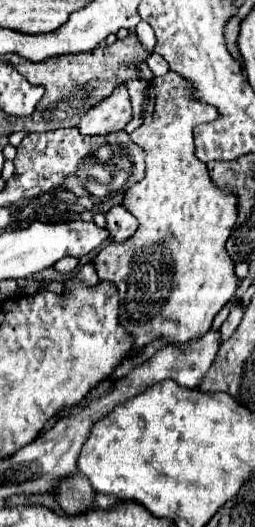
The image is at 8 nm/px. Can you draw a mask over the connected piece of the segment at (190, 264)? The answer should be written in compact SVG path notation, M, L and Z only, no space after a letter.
M168 72L168 74L160 76L160 78L154 78L150 82L148 92L150 92L150 102L152 102L150 116L146 116L146 120L142 122L142 126L136 128L130 134L130 140L134 144L138 144L140 148L144 148L144 152L146 152L146 160L144 160L146 162L146 176L140 182L136 182L134 186L130 186L124 192L124 200L122 200L122 206L138 220L138 230L134 232L132 238L126 240L126 244L122 244L122 246L106 246L94 258L94 266L96 266L96 272L98 272L100 282L112 282L118 288L118 296L120 296L120 316L118 316L118 320L124 326L124 330L134 338L132 348L128 352L128 358L136 358L154 340L162 340L166 346L182 346L182 344L186 344L190 340L196 340L196 338L204 336L210 330L214 316L224 308L224 304L228 304L234 298L236 284L238 284L238 278L234 274L234 262L230 262L230 256L226 254L226 248L224 248L226 238L230 236L230 230L232 230L234 218L236 218L234 196L232 194L222 194L222 190L218 190L210 182L206 164L204 162L198 162L198 158L194 158L194 136L192 136L194 126L198 126L198 122L210 122L210 120L214 120L218 116L218 112L214 110L214 106L202 106L200 102L194 102L190 98L190 86L186 86L186 82L182 82L182 78L178 78L174 72Z

